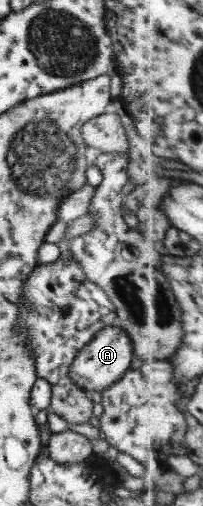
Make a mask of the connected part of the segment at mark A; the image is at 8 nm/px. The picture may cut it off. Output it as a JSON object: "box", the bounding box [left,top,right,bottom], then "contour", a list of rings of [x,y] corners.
{"box":[67,323,133,394],"contour":[[[116,323],[107,325],[99,329],[91,338],[91,341],[77,352],[73,362],[69,364],[67,380],[85,393],[87,391],[97,391],[101,394],[105,387],[117,383],[121,375],[129,369],[133,360],[132,351],[127,331],[121,329]]]}

